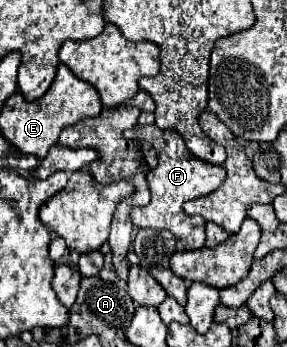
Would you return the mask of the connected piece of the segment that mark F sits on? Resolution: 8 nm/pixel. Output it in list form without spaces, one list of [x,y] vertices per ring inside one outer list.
[[[153,125],[147,127],[135,127],[123,133],[127,139],[145,139],[149,141],[149,135],[153,137],[151,143],[157,149],[159,155],[159,165],[149,171],[147,183],[151,191],[151,203],[145,207],[133,207],[131,209],[131,221],[139,229],[167,229],[175,235],[179,249],[201,249],[205,245],[205,219],[199,215],[185,215],[181,211],[181,205],[189,199],[203,197],[213,193],[225,179],[225,169],[221,165],[205,163],[193,153],[187,151],[183,137],[177,131],[161,131]]]

